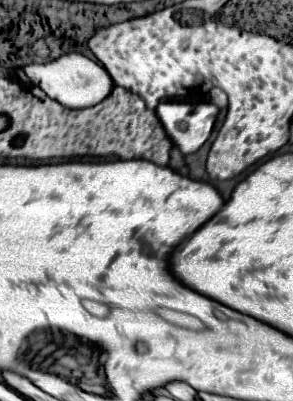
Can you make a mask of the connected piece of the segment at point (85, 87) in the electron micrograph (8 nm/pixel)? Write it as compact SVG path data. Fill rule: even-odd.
M78 52L62 54L60 58L46 62L46 64L28 64L28 66L24 66L24 74L30 78L32 84L40 86L50 98L58 100L66 108L84 108L84 106L98 104L112 90L110 74L98 62L86 58L84 54L78 54Z

